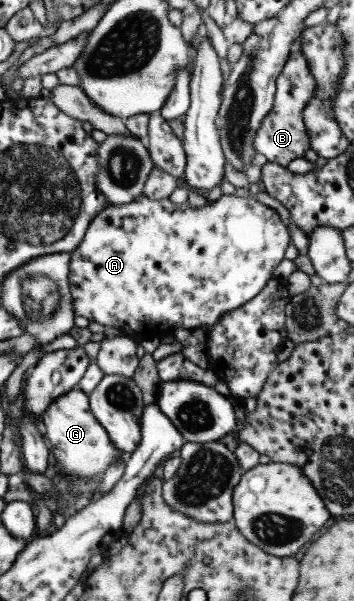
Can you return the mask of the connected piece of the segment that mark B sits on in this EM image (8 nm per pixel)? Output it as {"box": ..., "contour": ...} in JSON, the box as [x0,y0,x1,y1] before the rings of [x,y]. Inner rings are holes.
{"box":[253,49,317,167],"contour":[[[294,49],[276,80],[276,93],[273,107],[265,119],[261,121],[261,127],[257,129],[253,139],[253,148],[267,158],[268,162],[277,163],[287,167],[294,158],[304,158],[305,152],[310,149],[310,138],[303,120],[303,109],[315,95],[317,84],[315,76],[311,74],[309,62],[303,56],[303,52]]]}

